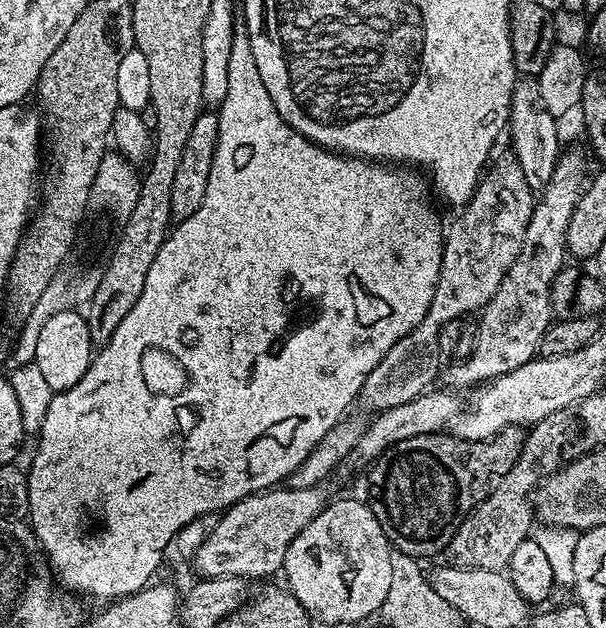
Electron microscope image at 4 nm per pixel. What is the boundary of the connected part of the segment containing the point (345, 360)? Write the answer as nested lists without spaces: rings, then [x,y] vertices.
[[[236,30],[233,37],[233,49],[229,51],[229,89],[225,93],[222,103],[218,104],[217,114],[219,116],[219,132],[217,133],[217,147],[213,153],[213,169],[209,169],[209,186],[205,188],[205,197],[201,197],[201,205],[190,215],[188,219],[178,220],[170,228],[167,240],[157,249],[157,257],[153,257],[153,265],[149,265],[149,273],[145,276],[145,287],[141,289],[141,295],[125,313],[121,325],[113,333],[113,337],[108,343],[102,344],[94,352],[89,369],[81,381],[68,388],[52,394],[49,401],[49,409],[45,413],[45,421],[39,426],[37,438],[39,444],[35,447],[35,456],[31,459],[31,471],[26,472],[27,481],[27,502],[26,510],[31,510],[30,522],[33,524],[33,539],[36,544],[43,546],[43,551],[47,554],[47,559],[51,562],[51,567],[55,570],[55,575],[71,591],[88,591],[91,595],[96,595],[102,601],[111,601],[116,597],[132,595],[134,591],[140,591],[148,586],[151,574],[159,567],[159,562],[163,559],[163,550],[178,535],[181,528],[189,525],[202,515],[222,512],[224,509],[233,506],[238,499],[244,499],[246,495],[253,495],[260,491],[274,488],[282,484],[288,475],[297,469],[309,457],[309,453],[325,437],[333,425],[344,418],[347,406],[354,404],[362,389],[362,383],[367,374],[378,364],[379,361],[401,338],[409,334],[411,330],[422,320],[429,309],[430,302],[433,301],[434,289],[437,285],[439,270],[442,265],[443,246],[445,238],[445,227],[439,224],[439,219],[435,216],[435,211],[423,200],[423,187],[419,184],[419,179],[415,175],[410,175],[410,170],[396,169],[391,165],[384,165],[379,161],[372,161],[353,155],[345,155],[338,151],[328,151],[325,147],[318,147],[312,139],[306,139],[297,129],[293,129],[277,113],[277,105],[273,105],[273,97],[269,97],[269,89],[265,89],[265,81],[261,81],[261,73],[257,73],[257,61],[253,61],[253,49],[249,45],[249,37],[246,30]]]

